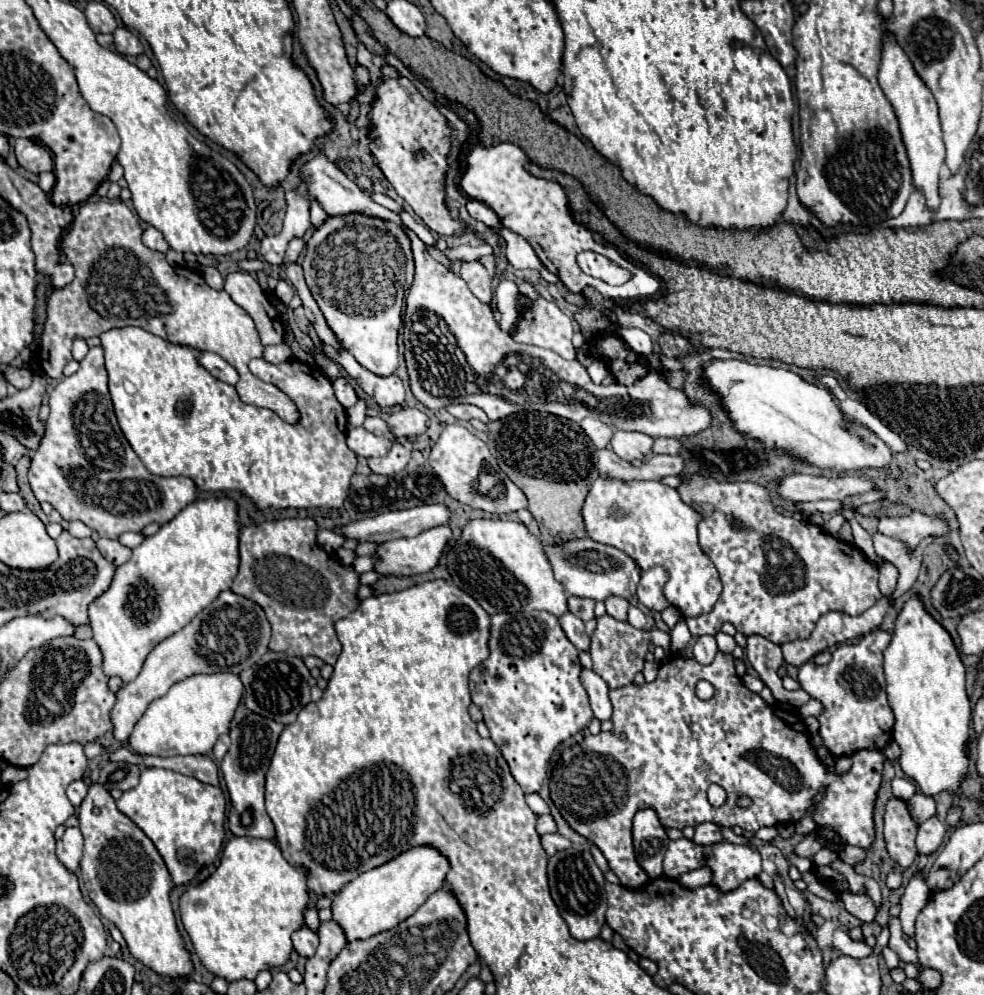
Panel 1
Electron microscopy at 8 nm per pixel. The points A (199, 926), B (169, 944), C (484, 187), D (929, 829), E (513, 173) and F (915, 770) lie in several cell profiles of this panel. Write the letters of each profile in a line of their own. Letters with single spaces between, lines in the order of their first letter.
A
B
C E
D
F

